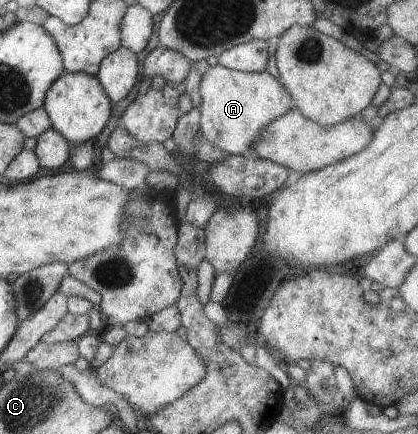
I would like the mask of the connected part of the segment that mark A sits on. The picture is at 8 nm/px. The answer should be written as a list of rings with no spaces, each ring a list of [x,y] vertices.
[[[220,64],[208,66],[199,83],[200,137],[230,155],[256,158],[249,146],[261,129],[294,107],[286,88],[265,70],[241,72]]]

